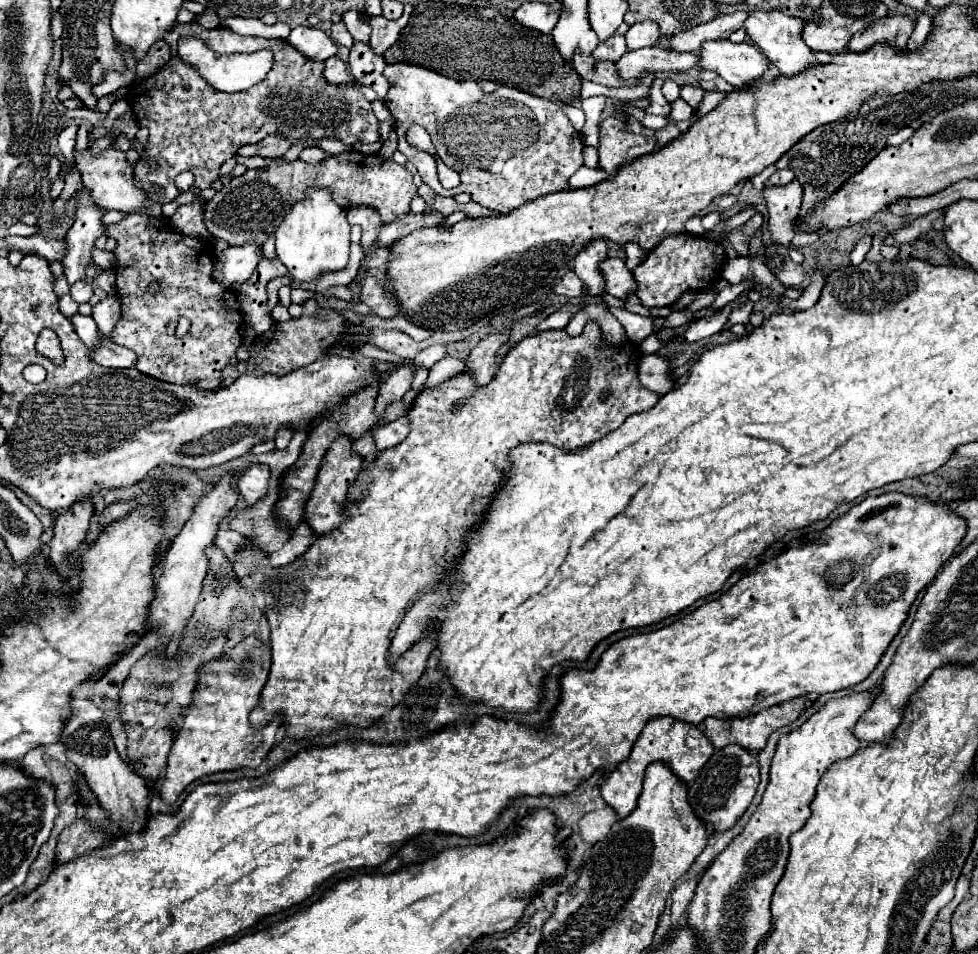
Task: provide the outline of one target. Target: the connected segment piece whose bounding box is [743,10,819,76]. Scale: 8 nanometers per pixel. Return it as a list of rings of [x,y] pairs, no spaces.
[[[781,10],[751,12],[749,18],[743,22],[743,28],[745,28],[747,36],[753,40],[753,44],[757,44],[763,50],[763,54],[779,68],[779,72],[783,76],[795,76],[811,66],[819,66],[813,56],[813,50],[807,48],[807,44],[803,44],[803,40],[799,40],[799,28],[803,28],[803,20],[785,16]]]

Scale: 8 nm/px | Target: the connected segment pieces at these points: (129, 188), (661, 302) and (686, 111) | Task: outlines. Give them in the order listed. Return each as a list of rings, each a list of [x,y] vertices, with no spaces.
[[[113,144],[93,154],[87,150],[75,150],[75,166],[81,172],[81,182],[89,190],[93,202],[103,210],[121,210],[121,212],[137,212],[143,206],[145,192],[141,192],[133,180],[133,166],[127,162],[125,152],[117,150]]]
[[[681,232],[677,236],[667,236],[661,244],[657,244],[649,256],[637,266],[637,296],[645,308],[665,308],[675,304],[685,292],[701,292],[711,288],[717,280],[721,280],[721,270],[727,260],[725,248],[719,242],[709,240],[707,236],[695,236]]]
[[[673,100],[671,102],[671,112],[667,116],[669,122],[679,122],[679,120],[689,120],[691,116],[695,116],[695,110],[685,102],[685,100]]]

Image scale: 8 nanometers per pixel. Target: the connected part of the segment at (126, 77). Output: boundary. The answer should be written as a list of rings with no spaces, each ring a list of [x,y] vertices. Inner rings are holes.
[[[107,70],[107,72],[103,72],[103,80],[99,84],[95,84],[91,88],[91,92],[95,98],[103,98],[105,94],[111,94],[123,86],[129,86],[133,80],[135,80],[135,72],[131,72],[131,70],[125,70],[125,72]]]

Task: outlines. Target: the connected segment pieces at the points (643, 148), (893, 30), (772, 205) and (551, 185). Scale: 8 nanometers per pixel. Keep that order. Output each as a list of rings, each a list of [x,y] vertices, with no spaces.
[[[619,114],[609,116],[599,124],[599,168],[603,168],[607,174],[615,174],[621,166],[633,162],[639,156],[651,154],[655,150],[655,132],[649,128],[643,128],[641,122],[637,122],[631,114]]]
[[[887,14],[883,20],[877,20],[875,24],[871,24],[871,28],[857,32],[847,50],[867,50],[877,42],[889,42],[897,48],[905,48],[907,40],[915,28],[917,20],[913,16],[905,16],[905,14]]]
[[[797,180],[785,186],[769,186],[763,190],[763,198],[769,210],[769,230],[775,242],[787,246],[795,236],[795,218],[803,198],[803,188]]]
[[[403,62],[387,64],[383,76],[391,82],[383,104],[395,120],[397,136],[403,136],[409,124],[423,126],[431,134],[437,156],[461,176],[461,184],[455,190],[443,188],[433,156],[409,148],[405,136],[399,138],[401,152],[415,164],[423,182],[439,196],[469,192],[475,202],[481,204],[483,200],[485,208],[507,214],[543,194],[567,190],[569,176],[583,166],[583,142],[559,102],[509,86],[499,86],[493,94],[487,94],[477,82],[457,82],[423,66]]]

